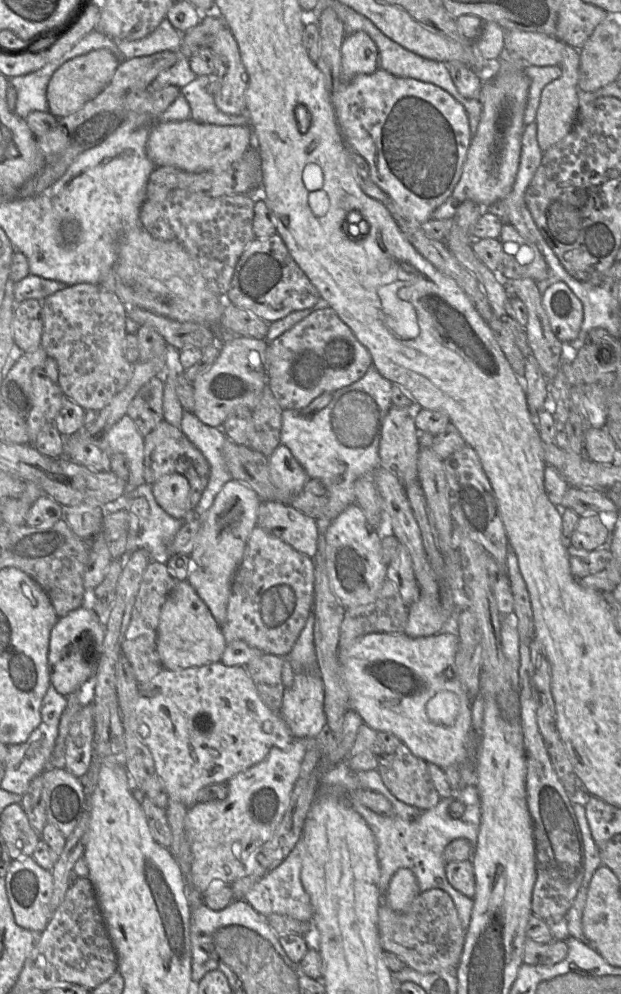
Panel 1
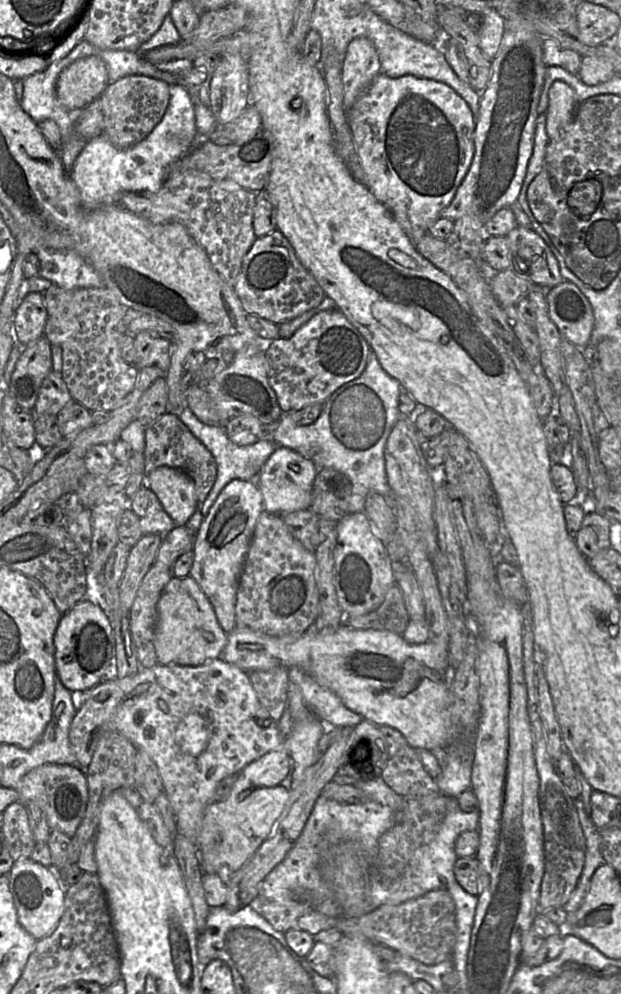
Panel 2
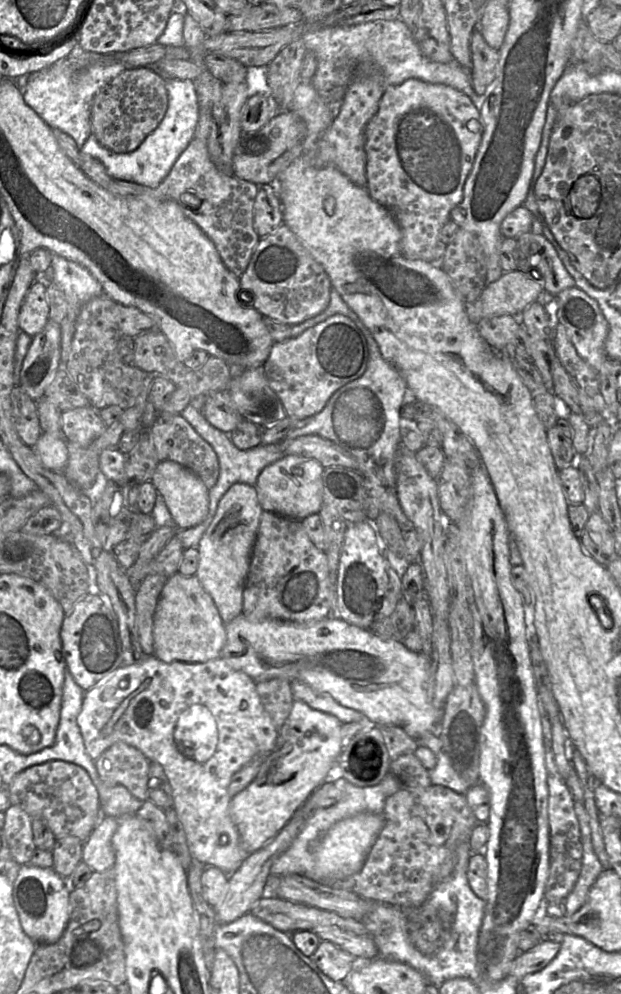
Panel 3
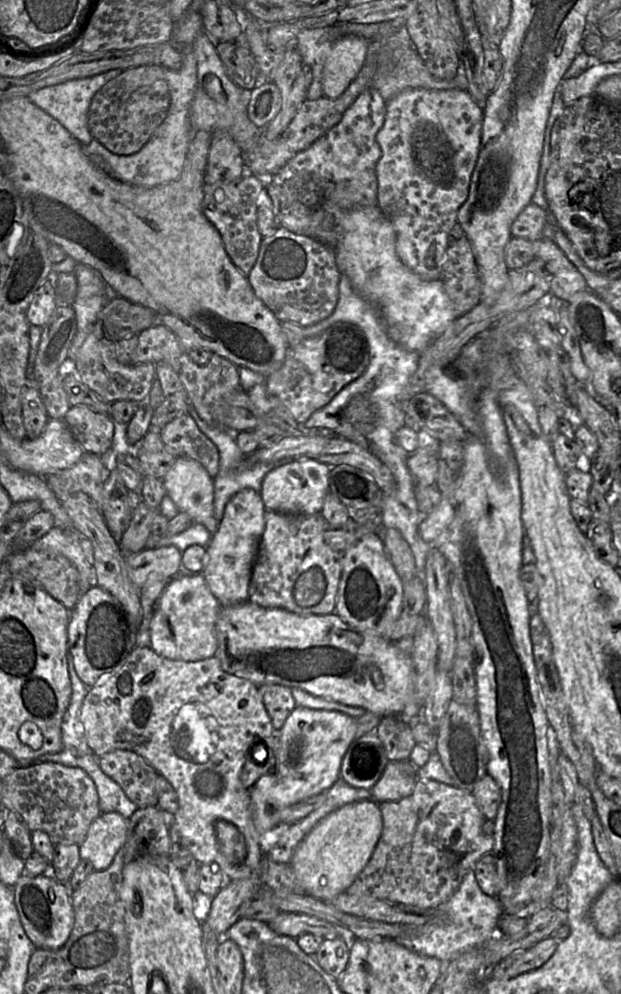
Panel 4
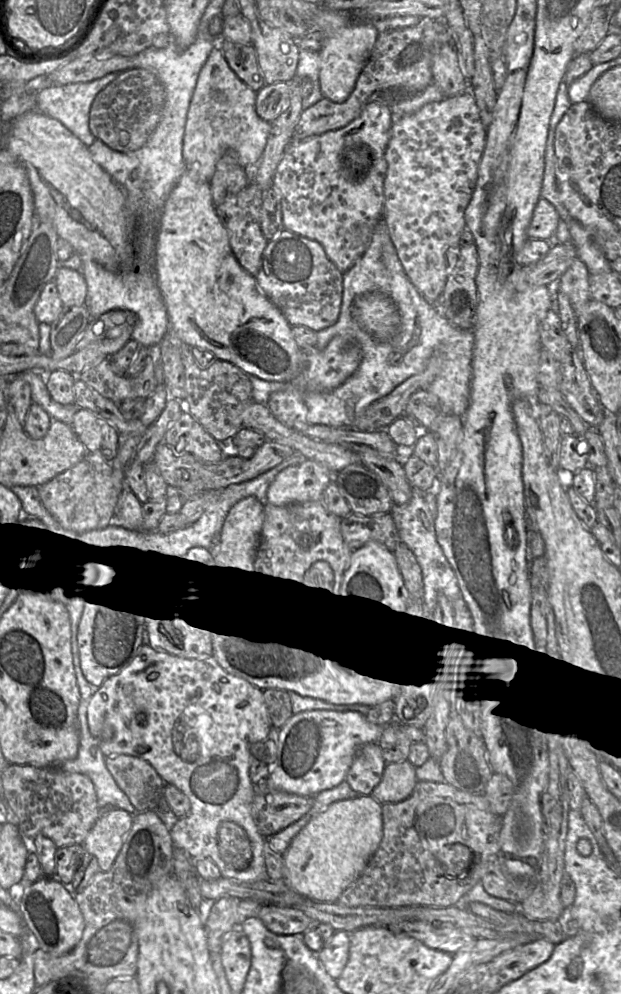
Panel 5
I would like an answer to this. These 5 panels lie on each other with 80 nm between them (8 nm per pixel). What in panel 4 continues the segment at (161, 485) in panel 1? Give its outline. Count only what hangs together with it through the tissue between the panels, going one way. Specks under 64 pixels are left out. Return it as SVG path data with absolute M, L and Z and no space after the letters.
M178 458L163 478L167 495L180 512L187 513L193 523L203 524L210 533L218 528L214 517L214 483L205 467L190 458Z

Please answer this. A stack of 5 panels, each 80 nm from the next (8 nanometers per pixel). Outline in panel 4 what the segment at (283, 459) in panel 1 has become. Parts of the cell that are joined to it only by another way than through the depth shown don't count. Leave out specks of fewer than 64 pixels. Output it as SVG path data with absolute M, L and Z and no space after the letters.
M299 459L272 469L263 479L260 496L267 510L286 514L320 513L332 467L314 459Z

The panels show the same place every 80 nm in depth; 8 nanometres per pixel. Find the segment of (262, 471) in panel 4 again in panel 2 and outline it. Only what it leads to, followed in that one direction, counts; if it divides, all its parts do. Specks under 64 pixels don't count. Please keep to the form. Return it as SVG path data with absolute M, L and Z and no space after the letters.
M186 406L181 414L181 421L189 428L189 430L193 433L193 435L199 439L206 448L212 453L215 458L217 464L217 475L215 479L215 483L211 488L209 494L205 498L203 502L200 512L201 515L206 517L217 499L220 492L223 488L232 480L240 479L244 481L257 482L259 473L267 461L267 459L271 456L277 446L271 438L262 438L258 442L247 445L247 446L238 446L233 443L229 437L227 436L225 430L221 426L211 426L201 422L191 411L191 409Z

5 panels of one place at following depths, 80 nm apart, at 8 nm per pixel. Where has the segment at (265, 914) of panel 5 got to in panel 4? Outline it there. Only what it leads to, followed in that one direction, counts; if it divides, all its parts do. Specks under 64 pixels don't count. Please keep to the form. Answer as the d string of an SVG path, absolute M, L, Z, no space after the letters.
M281 912L267 924L277 934L293 938L303 933L314 933L325 938L341 937L346 943L351 943L355 938L353 932L347 928L308 914Z

